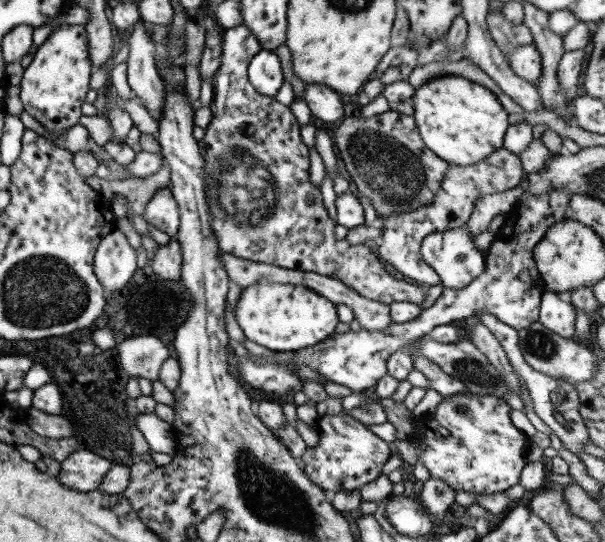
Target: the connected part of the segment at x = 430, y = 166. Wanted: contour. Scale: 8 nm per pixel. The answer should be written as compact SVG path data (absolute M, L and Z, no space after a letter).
M388 110L372 118L356 113L344 117L334 131L334 144L344 169L350 173L356 191L370 199L377 218L409 213L422 206L432 206L441 191L444 175L452 165L440 159L422 141L414 116Z

